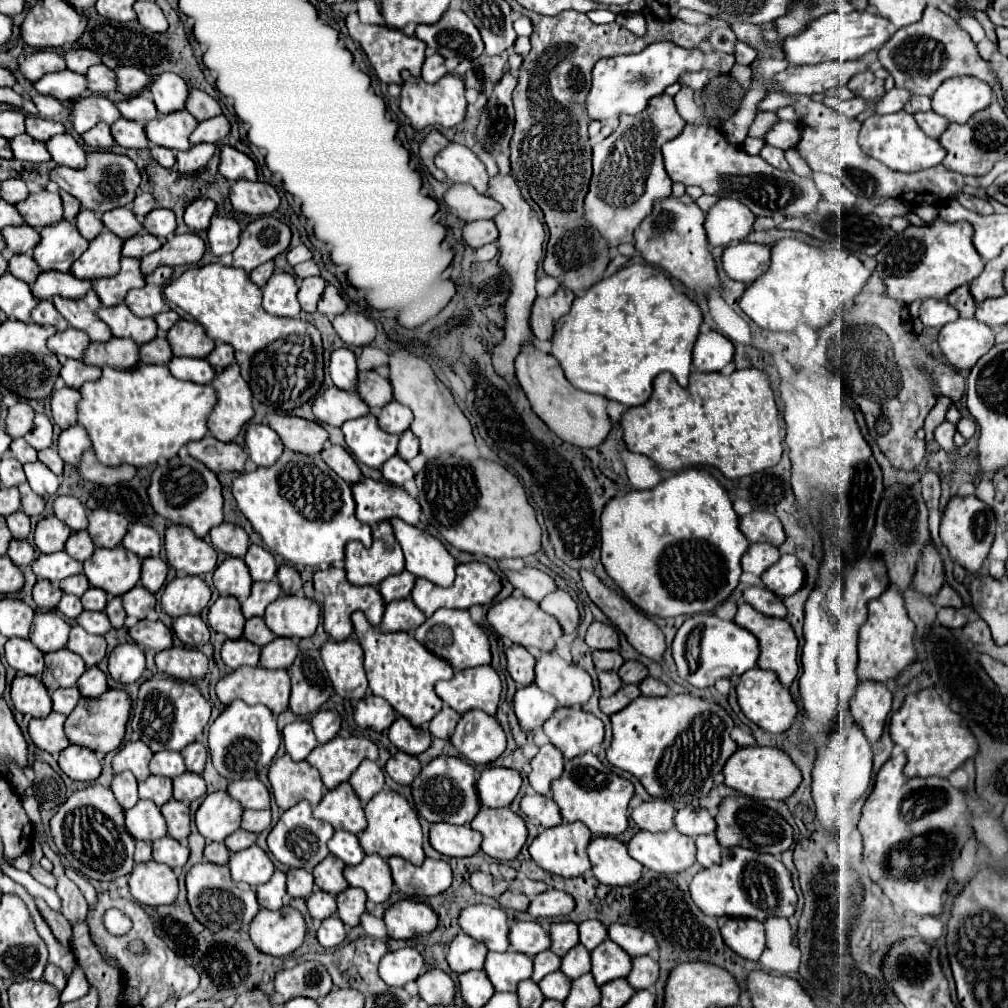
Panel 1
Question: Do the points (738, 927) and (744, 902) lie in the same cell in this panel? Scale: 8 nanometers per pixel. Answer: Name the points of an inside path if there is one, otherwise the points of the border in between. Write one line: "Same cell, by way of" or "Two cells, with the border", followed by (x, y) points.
Two cells, with the border (729, 917), (752, 918), (755, 920), (759, 920), (759, 922), (763, 923)

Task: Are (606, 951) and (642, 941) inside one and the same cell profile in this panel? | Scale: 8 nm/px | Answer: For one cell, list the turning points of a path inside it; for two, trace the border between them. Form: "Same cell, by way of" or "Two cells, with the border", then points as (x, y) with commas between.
Two cells, with the border (608, 937), (611, 940), (613, 940), (615, 944), (618, 944), (621, 948), (623, 948), (623, 950), (627, 952), (629, 956), (632, 957)

